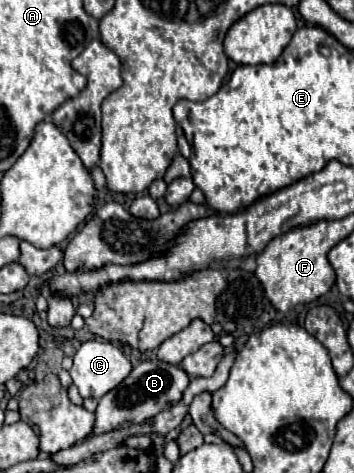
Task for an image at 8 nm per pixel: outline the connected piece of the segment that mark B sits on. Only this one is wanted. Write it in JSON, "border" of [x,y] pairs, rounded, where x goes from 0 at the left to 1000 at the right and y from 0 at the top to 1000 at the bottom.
{"border":[[[449,761],[398,765],[393,774],[381,774],[370,782],[370,791],[325,825],[302,829],[285,841],[274,871],[268,871],[274,892],[268,892],[263,913],[291,918],[291,913],[308,913],[325,905],[364,901],[364,896],[404,896],[404,892],[427,888],[432,879],[444,879],[449,871],[472,867],[477,858],[500,854],[517,841],[517,829],[528,816],[534,816],[534,795],[506,774],[449,765]]]}

